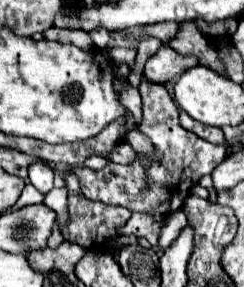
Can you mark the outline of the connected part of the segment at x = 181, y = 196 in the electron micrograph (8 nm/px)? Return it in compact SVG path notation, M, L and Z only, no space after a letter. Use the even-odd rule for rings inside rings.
M142 78L138 90L142 96L142 120L138 124L138 130L150 138L154 154L150 156L136 152L134 162L126 166L108 164L100 170L76 166L72 168L72 172L78 176L80 190L88 200L124 206L130 212L150 214L156 222L162 222L168 214L180 210L198 180L210 174L226 158L226 148L210 144L196 134L184 130L178 122L178 106L162 84L154 84ZM144 158L150 160L150 166L144 166Z

